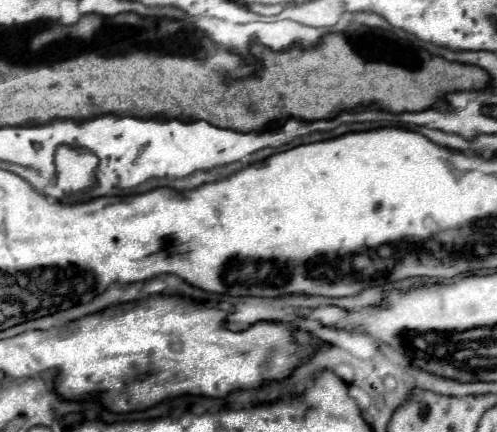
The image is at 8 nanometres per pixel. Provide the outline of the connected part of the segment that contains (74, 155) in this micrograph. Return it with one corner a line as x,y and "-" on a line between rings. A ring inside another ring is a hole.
67,144
59,146
55,152
57,166
57,186
63,192
79,192
93,184
97,156
85,148
71,148

